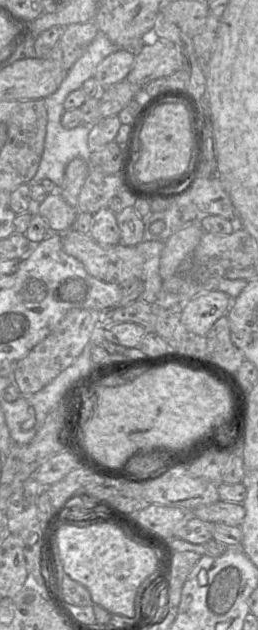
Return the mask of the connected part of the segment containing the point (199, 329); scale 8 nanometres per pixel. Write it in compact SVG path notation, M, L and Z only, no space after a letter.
M218 290L201 293L182 305L180 320L190 334L206 336L212 325L227 314L233 300Z

